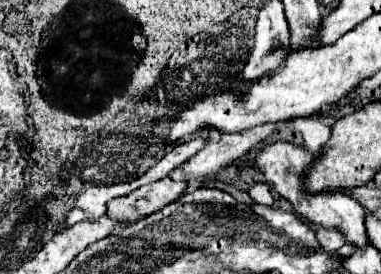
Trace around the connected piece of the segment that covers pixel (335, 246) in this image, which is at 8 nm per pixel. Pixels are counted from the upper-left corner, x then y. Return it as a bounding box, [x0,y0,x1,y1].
[316,227,344,253]

